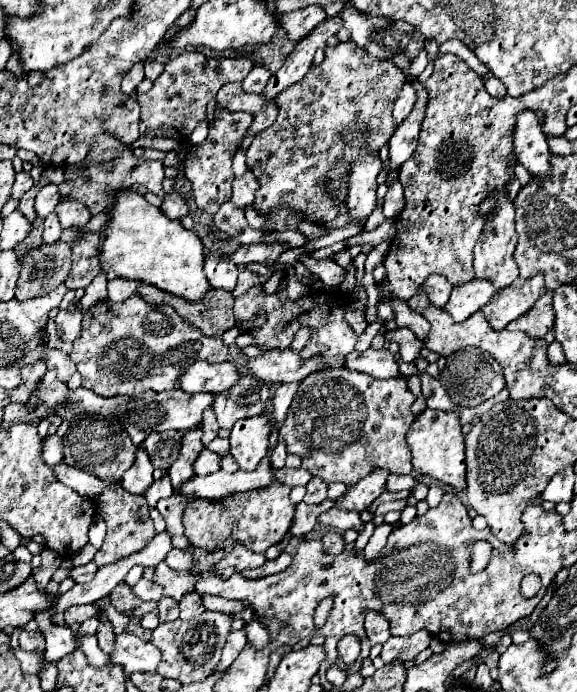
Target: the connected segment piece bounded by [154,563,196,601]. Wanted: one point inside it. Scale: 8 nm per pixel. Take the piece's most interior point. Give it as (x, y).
(176, 583)

